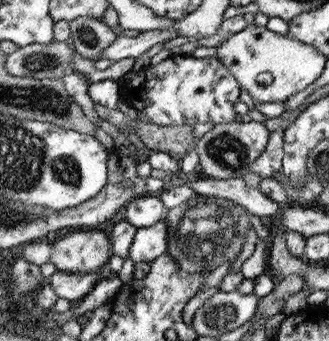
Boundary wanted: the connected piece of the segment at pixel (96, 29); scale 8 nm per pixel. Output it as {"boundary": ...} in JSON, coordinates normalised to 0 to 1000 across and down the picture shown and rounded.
{"boundary":[[[240,50],[207,62],[225,150],[249,173],[292,173],[350,117],[343,94],[298,56]]]}

